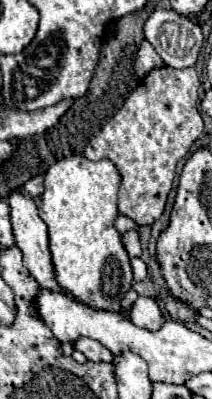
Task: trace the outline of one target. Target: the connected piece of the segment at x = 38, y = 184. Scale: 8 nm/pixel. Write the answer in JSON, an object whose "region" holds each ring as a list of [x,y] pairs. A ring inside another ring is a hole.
{"region":[[[40,174],[40,176],[30,178],[30,180],[24,184],[24,188],[26,188],[26,192],[28,192],[30,196],[42,196],[42,194],[44,194],[44,176]]]}

